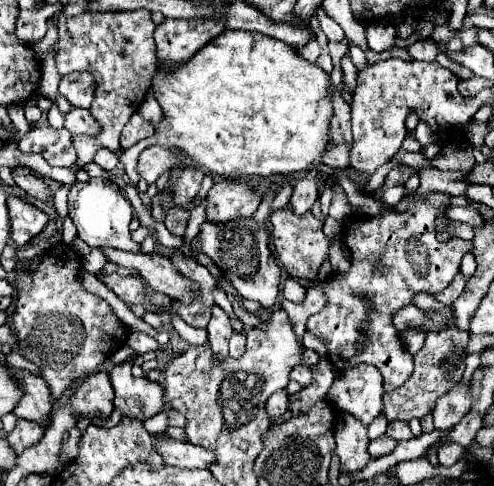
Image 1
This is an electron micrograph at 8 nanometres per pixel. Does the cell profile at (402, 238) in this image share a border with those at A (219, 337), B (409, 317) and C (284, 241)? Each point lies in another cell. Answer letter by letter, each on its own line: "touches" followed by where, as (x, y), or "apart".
A: apart
B: touches (392, 318)
C: touches (306, 280)

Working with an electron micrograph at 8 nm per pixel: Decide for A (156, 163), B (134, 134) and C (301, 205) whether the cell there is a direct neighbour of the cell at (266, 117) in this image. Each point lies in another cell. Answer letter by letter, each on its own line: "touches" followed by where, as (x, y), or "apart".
A: touches (149, 146)
B: touches (142, 139)
C: touches (309, 168)

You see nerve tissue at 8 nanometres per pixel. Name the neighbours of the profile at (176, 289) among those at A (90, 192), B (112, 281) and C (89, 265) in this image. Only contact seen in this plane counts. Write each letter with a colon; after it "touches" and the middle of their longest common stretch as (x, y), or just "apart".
A: touches (123, 249)
B: touches (142, 280)
C: touches (103, 254)

